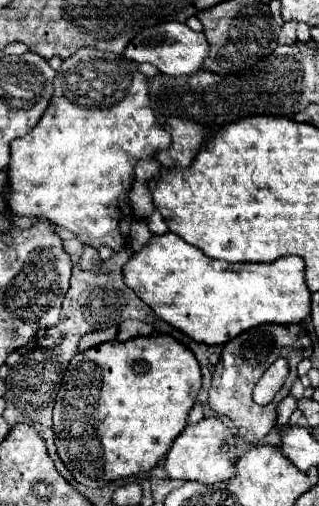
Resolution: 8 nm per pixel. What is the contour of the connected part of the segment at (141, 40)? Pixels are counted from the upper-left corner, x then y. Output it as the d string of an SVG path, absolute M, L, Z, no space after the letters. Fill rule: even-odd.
M169 21L137 33L123 55L139 63L153 63L167 75L195 75L195 71L201 71L203 59L207 57L207 39L203 39L201 31L193 31L185 23Z

